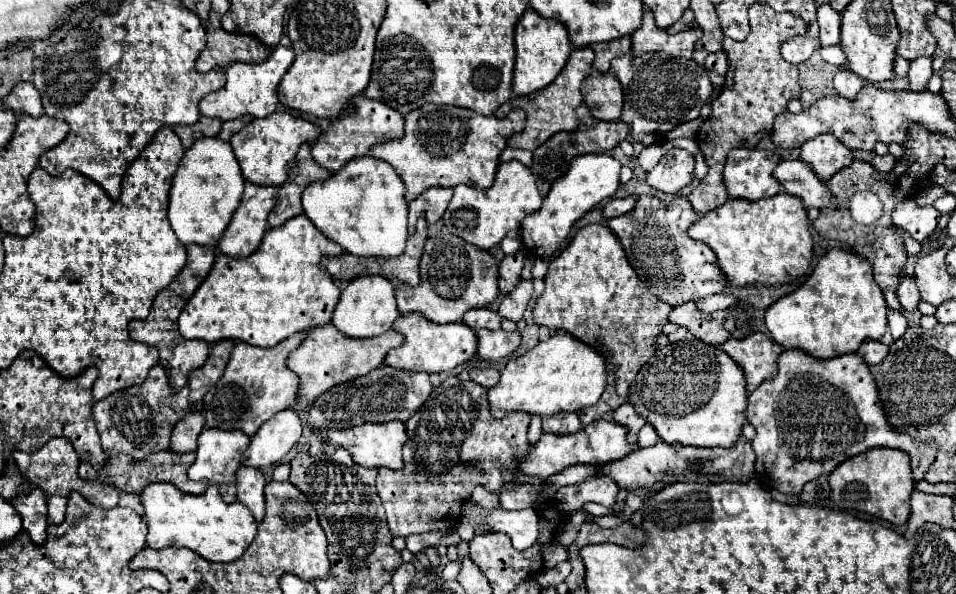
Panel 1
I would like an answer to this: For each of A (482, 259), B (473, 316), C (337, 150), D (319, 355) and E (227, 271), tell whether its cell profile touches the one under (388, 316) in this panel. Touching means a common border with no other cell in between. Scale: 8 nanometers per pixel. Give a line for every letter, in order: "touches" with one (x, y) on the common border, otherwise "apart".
A: touches (395, 300)
B: apart
C: apart
D: touches (357, 337)
E: touches (336, 304)

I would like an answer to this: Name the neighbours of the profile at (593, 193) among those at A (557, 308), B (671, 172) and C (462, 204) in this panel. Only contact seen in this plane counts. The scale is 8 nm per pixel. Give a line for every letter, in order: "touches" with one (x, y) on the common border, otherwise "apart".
A: touches (561, 249)
B: apart
C: touches (531, 213)

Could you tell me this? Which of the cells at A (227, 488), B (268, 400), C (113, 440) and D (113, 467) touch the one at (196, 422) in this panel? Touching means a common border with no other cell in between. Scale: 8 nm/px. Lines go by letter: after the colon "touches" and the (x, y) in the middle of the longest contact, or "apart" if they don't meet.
A: touches (197, 438)
B: touches (204, 416)
C: touches (175, 425)
D: touches (181, 452)

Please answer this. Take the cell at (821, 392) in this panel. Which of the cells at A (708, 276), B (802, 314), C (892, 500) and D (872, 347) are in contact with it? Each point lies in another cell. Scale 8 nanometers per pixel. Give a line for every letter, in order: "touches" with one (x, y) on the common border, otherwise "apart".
A: apart
B: touches (816, 356)
C: touches (880, 446)
D: touches (862, 358)

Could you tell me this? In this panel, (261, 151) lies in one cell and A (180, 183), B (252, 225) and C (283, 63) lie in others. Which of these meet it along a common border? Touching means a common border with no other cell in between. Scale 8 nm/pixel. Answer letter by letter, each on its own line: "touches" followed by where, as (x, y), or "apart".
A: touches (237, 160)
B: touches (261, 184)
C: touches (262, 116)

